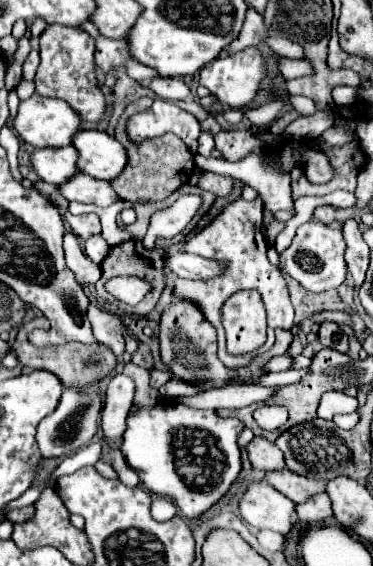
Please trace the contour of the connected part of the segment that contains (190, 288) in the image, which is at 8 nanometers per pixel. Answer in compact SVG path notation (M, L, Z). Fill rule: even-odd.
M257 196L255 200L247 202L247 200L235 200L223 206L223 210L215 216L213 222L209 222L201 232L195 234L195 238L189 238L183 246L185 252L189 254L197 254L209 260L217 260L221 262L225 268L219 276L215 278L207 278L207 280L177 280L175 288L173 288L173 296L179 300L187 300L191 304L195 304L201 314L205 316L205 320L209 320L213 324L213 328L217 330L219 336L219 358L223 360L223 364L227 368L237 368L237 366L245 366L251 358L257 354L269 350L275 342L275 328L293 328L293 304L289 302L289 292L287 292L287 282L283 278L283 274L269 264L267 260L267 238L263 234L263 202L261 196ZM243 288L253 288L259 290L263 302L265 302L265 310L267 310L267 342L253 353L243 354L243 356L233 356L227 352L225 346L225 332L221 328L221 304L237 290Z

